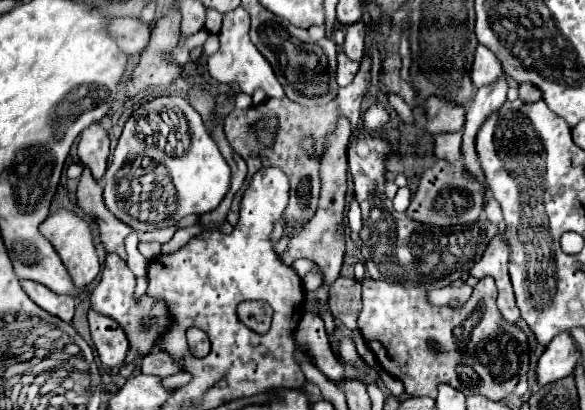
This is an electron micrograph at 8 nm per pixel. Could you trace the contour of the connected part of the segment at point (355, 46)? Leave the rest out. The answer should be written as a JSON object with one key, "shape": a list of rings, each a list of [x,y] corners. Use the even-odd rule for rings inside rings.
{"shape":[[[356,22],[356,24],[350,24],[350,26],[346,28],[344,54],[346,54],[350,60],[360,60],[360,56],[364,54],[364,34],[366,34],[364,22]]]}

